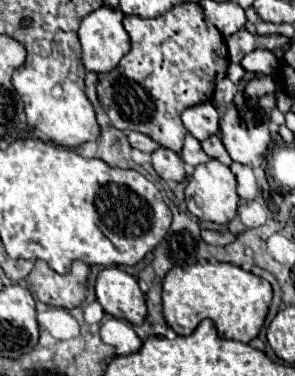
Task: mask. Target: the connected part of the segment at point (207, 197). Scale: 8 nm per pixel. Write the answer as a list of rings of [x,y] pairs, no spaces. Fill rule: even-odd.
[[[209,160],[205,164],[195,166],[195,172],[185,188],[185,202],[189,212],[199,220],[209,220],[215,224],[231,222],[237,216],[239,196],[237,196],[237,180],[229,170],[229,166],[221,164],[219,160]]]

